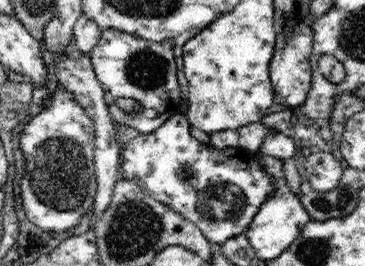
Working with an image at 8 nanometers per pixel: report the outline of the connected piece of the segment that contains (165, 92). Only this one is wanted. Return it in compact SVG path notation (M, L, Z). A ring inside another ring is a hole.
M104 29L88 56L103 87L111 118L117 121L115 123L134 127L140 134L148 134L167 122L172 114L178 113L182 97L174 47L170 41L156 43L130 32ZM120 97L135 99L141 110L137 114L128 114L116 106L116 99Z

